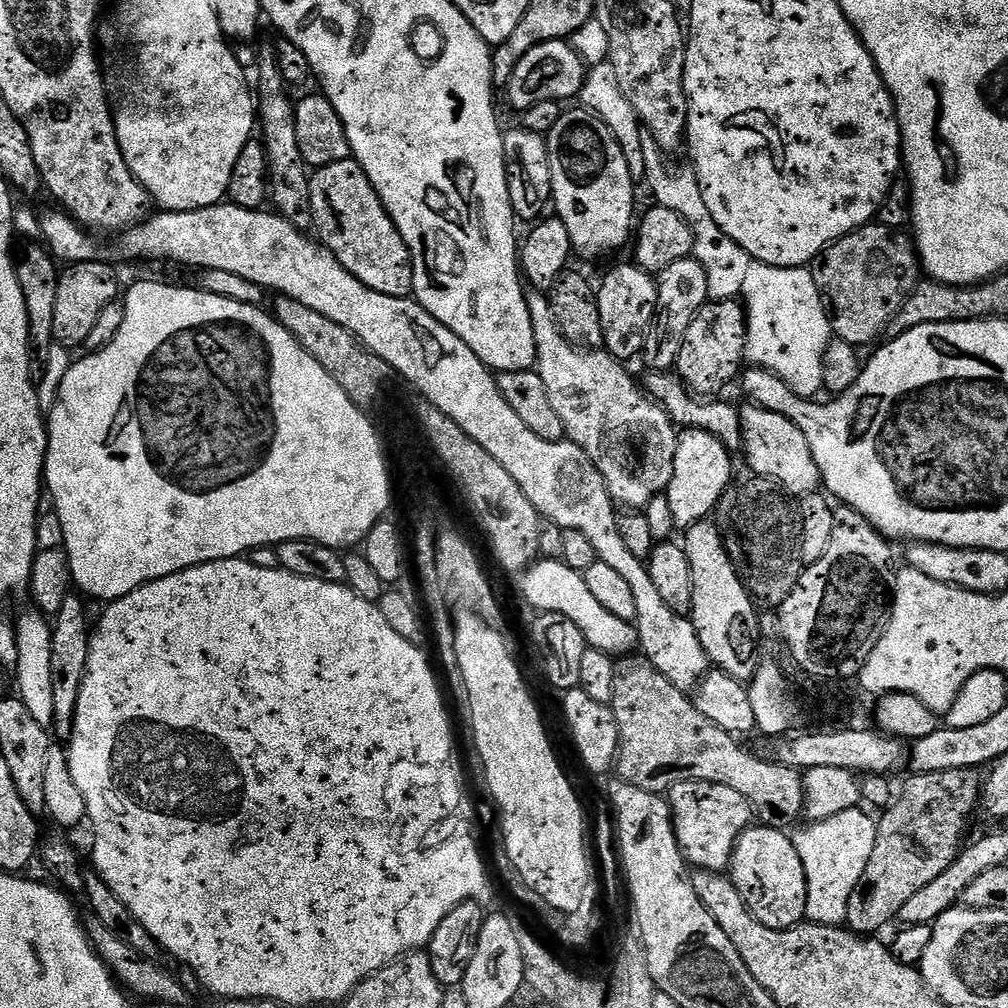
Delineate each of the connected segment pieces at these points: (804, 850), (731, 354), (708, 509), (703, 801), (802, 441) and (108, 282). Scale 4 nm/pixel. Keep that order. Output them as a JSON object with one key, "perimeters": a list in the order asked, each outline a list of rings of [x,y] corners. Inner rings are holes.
{"perimeters":[[[[857,806],[795,829],[797,832],[792,841],[798,850],[798,858],[802,858],[802,870],[806,870],[806,917],[811,923],[833,926],[845,923],[850,894],[854,894],[854,886],[858,886],[866,862],[870,862],[870,854],[874,854],[877,821],[867,814],[863,807]]],[[[739,299],[713,300],[702,305],[701,310],[686,330],[681,350],[674,369],[683,380],[688,391],[701,397],[712,398],[732,379],[742,372],[740,363],[745,363],[744,347],[748,337],[748,319],[745,316],[743,303]]],[[[685,428],[679,433],[678,450],[674,454],[674,478],[670,478],[666,493],[670,502],[670,514],[674,514],[676,528],[687,530],[699,520],[709,519],[716,503],[724,496],[732,480],[733,453],[729,452],[714,434],[697,428]]],[[[701,780],[678,782],[668,789],[666,799],[672,810],[676,841],[685,861],[696,870],[727,873],[738,838],[754,824],[750,802],[742,798],[738,790],[730,790],[730,786]]],[[[756,404],[740,408],[740,421],[744,435],[743,455],[748,455],[748,464],[757,477],[771,480],[784,489],[789,497],[809,496],[821,487],[818,462],[810,454],[808,434],[801,430],[791,415],[783,416],[772,408],[759,408]]],[[[91,260],[67,265],[61,271],[58,299],[54,302],[52,338],[55,343],[63,344],[69,350],[76,350],[76,347],[79,349],[86,342],[90,330],[94,330],[102,310],[117,303],[122,287],[120,288],[120,276],[111,268],[112,266],[111,263],[102,260]]]]}

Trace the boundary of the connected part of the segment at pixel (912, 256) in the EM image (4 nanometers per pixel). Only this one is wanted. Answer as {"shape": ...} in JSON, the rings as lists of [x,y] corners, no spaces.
{"shape":[[[879,222],[856,228],[818,253],[810,265],[810,271],[828,310],[833,337],[837,341],[855,346],[872,343],[875,345],[881,339],[880,334],[882,336],[885,333],[890,321],[896,317],[896,311],[904,305],[904,300],[916,287],[916,268],[918,272],[918,257],[913,237],[907,231],[891,228]]]}

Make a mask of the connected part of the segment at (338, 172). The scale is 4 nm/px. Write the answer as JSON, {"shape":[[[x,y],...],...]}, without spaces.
{"shape":[[[349,158],[315,169],[310,182],[310,206],[314,210],[314,232],[319,243],[335,256],[346,271],[354,274],[358,282],[362,282],[370,290],[378,290],[378,294],[406,297],[413,295],[410,250],[357,160]]]}

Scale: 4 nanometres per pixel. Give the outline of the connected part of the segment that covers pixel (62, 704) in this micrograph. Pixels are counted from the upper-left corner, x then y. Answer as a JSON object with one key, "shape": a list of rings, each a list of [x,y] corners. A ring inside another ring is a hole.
{"shape":[[[70,594],[66,602],[62,604],[59,612],[55,613],[52,625],[51,640],[51,670],[53,671],[53,703],[54,703],[54,720],[53,733],[57,739],[71,739],[73,732],[73,718],[76,713],[78,692],[81,690],[82,678],[85,676],[86,666],[89,662],[89,642],[91,640],[90,625],[84,616],[85,599],[78,594]]]}

